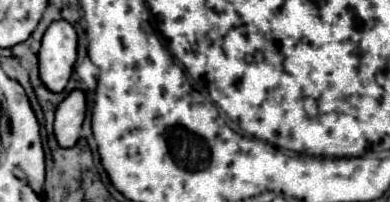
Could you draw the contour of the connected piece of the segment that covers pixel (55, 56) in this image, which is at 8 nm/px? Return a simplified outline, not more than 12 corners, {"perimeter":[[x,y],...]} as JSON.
{"perimeter":[[46,30],[38,60],[48,90],[66,88],[76,62],[76,30]]}

